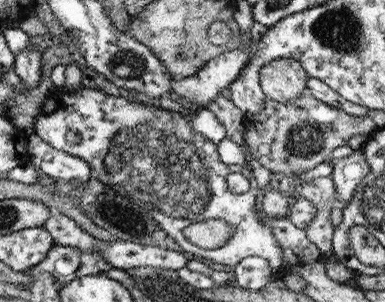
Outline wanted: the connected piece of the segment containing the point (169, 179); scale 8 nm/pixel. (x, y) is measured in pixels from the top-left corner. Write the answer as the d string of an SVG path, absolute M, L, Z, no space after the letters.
M84 86L80 91L72 91L72 93L58 88L46 96L40 114L33 125L40 140L48 143L50 148L64 151L70 156L84 160L92 167L93 177L107 184L118 194L131 198L144 208L152 219L158 222L158 226L178 242L189 257L196 257L196 245L184 237L183 230L192 223L206 219L224 219L224 221L228 221L228 225L232 225L236 229L234 235L226 245L213 249L213 257L200 256L200 259L222 263L231 270L245 257L261 257L269 261L275 274L280 275L285 272L285 253L279 241L270 227L266 227L266 223L262 223L254 211L256 197L261 194L254 176L250 176L250 191L240 195L232 193L226 183L226 177L230 173L243 173L246 170L240 164L228 165L220 160L219 144L210 141L210 138L204 137L193 128L193 117L184 117L182 113L172 113L172 111L164 111L164 109L154 109L150 105L132 101L126 96L115 97L107 95L102 90L89 89Z

